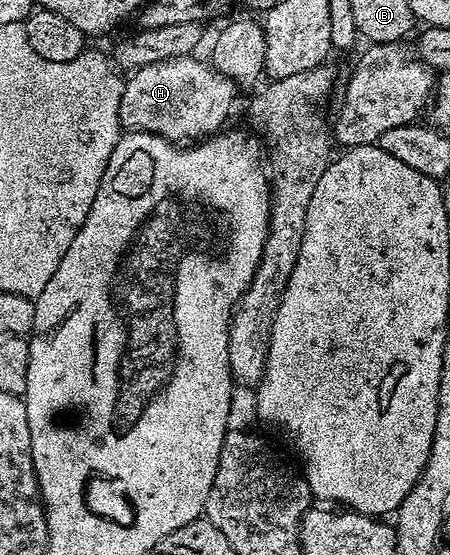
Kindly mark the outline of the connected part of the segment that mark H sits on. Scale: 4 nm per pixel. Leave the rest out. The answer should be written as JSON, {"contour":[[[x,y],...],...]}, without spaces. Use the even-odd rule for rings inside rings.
{"contour":[[[198,58],[164,59],[134,69],[125,78],[119,102],[122,127],[129,132],[142,130],[157,134],[178,144],[196,144],[218,133],[226,125],[239,87],[230,78],[218,74],[208,61],[200,62]]]}

